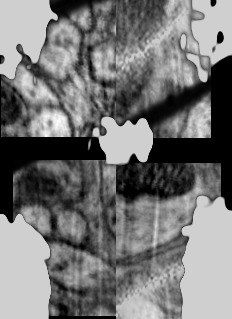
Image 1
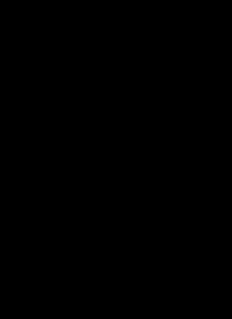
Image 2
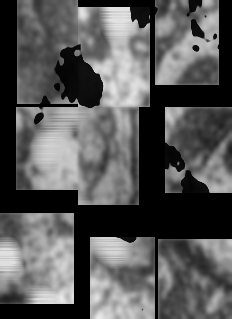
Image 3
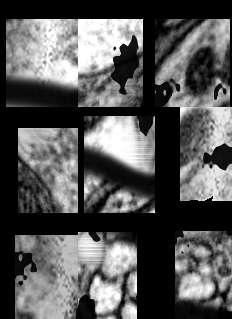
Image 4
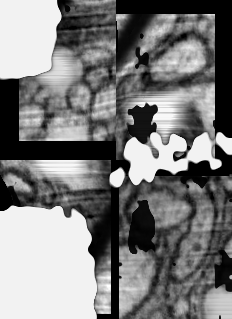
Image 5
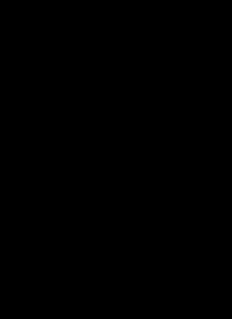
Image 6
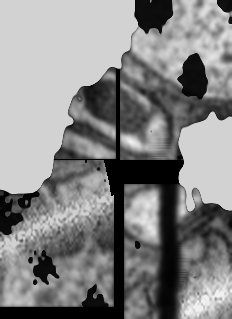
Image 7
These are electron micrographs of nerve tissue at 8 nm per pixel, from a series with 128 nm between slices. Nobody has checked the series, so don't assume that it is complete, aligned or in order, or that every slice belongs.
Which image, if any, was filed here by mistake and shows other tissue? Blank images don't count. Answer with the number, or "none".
3

